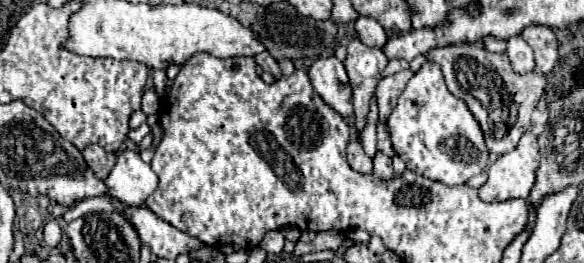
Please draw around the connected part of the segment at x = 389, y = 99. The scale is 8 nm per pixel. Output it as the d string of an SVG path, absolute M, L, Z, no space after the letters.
M398 71L386 79L380 81L376 95L378 95L378 107L380 107L380 121L386 121L390 111L396 107L396 99L406 89L408 81L412 79L412 71Z

